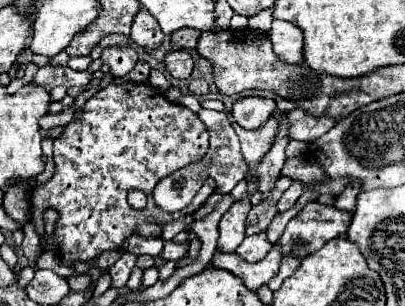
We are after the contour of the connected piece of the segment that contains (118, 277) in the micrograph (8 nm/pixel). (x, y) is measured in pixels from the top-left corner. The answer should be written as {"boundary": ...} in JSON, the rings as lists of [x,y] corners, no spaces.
{"boundary":[[[125,252],[123,256],[110,268],[111,288],[123,288],[129,280],[129,274],[136,265],[138,256]]]}

